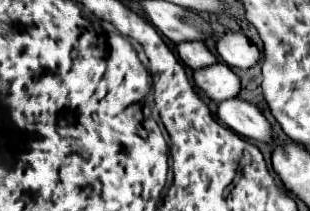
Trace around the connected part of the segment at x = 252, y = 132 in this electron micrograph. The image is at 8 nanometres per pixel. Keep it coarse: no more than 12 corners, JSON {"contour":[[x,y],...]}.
{"contour":[[241,98],[217,104],[217,120],[233,132],[271,142],[271,124]]}

